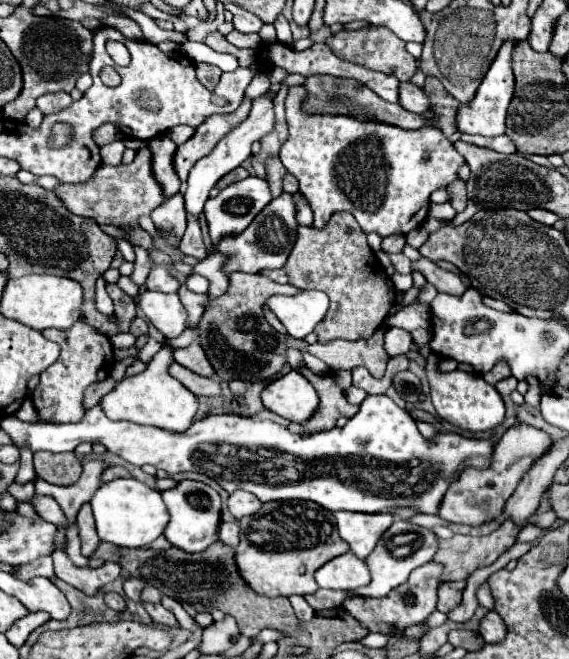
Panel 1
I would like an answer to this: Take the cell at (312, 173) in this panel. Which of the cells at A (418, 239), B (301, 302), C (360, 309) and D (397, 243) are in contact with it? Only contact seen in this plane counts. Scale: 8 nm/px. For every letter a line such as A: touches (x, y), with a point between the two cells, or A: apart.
A: touches (412, 230)
B: apart
C: touches (351, 214)
D: touches (395, 234)

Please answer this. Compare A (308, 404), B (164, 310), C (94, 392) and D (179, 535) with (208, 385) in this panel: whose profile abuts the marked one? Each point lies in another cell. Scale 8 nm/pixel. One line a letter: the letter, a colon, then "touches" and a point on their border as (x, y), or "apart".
A: apart
B: apart
C: apart
D: apart

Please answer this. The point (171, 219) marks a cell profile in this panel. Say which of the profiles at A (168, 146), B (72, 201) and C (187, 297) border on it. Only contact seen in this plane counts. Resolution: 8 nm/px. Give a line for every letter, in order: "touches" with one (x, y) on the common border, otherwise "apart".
A: touches (172, 195)
B: touches (156, 206)
C: apart

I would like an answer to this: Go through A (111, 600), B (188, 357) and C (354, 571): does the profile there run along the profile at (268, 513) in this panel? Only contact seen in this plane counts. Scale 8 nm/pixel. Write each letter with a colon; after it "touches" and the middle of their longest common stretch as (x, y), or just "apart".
A: apart
B: apart
C: touches (323, 565)

